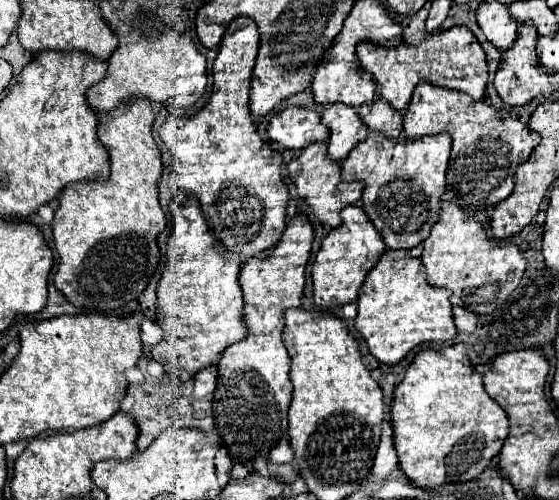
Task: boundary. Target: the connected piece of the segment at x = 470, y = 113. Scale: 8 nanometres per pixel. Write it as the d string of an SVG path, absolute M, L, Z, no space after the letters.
M421 80L413 90L411 104L403 118L407 138L441 134L445 130L451 134L453 150L447 186L453 192L453 202L459 202L469 214L487 212L489 206L507 200L513 190L513 174L517 166L523 164L541 142L541 136L521 124L515 112L497 110L487 100L473 100L465 92L433 86L427 80Z

